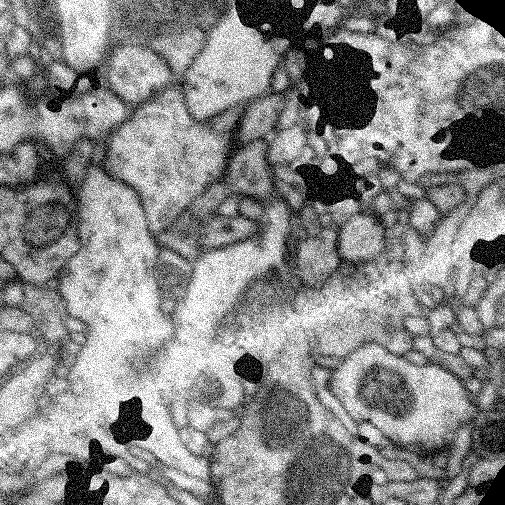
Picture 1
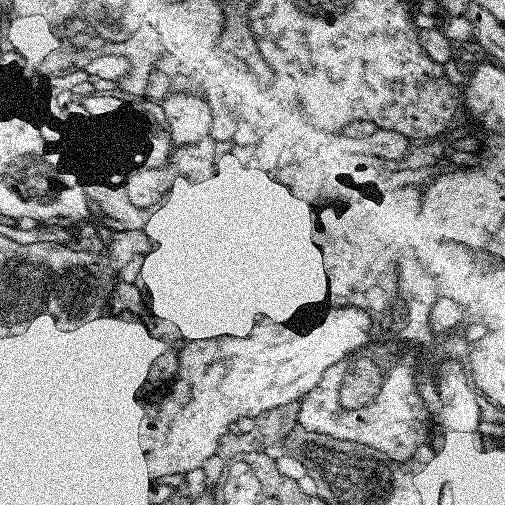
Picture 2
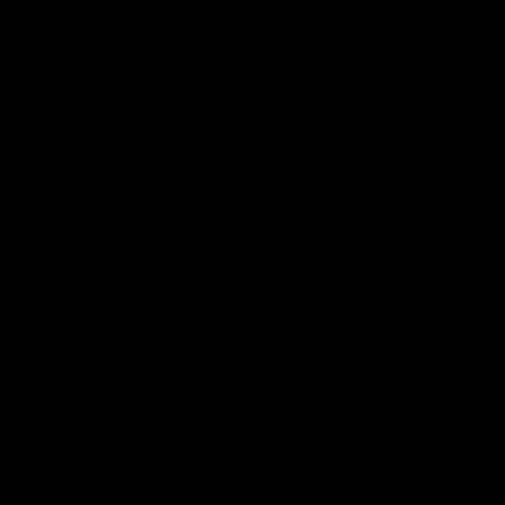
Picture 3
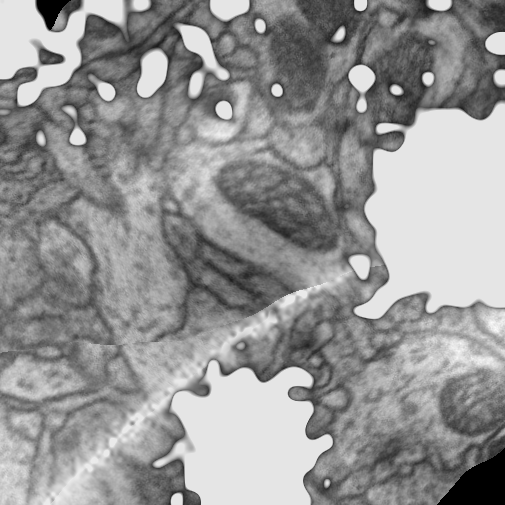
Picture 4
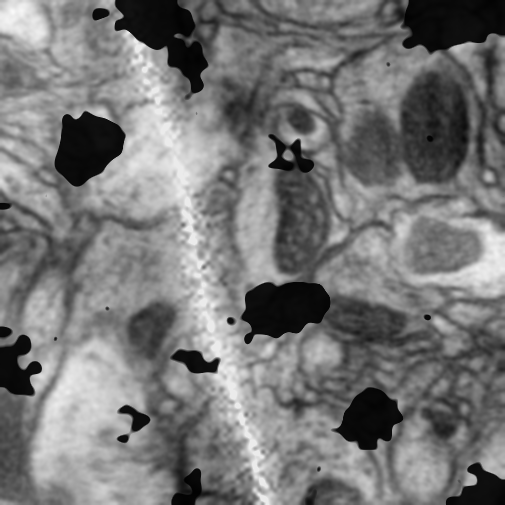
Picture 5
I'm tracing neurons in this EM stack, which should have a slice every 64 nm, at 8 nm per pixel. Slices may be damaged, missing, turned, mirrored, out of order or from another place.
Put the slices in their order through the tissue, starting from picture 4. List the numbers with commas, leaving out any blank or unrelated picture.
4, 5, 1, 2

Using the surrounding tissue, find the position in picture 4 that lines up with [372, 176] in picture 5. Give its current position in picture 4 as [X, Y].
[313, 91]

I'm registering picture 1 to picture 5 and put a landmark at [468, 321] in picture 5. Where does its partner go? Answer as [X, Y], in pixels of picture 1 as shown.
[441, 345]

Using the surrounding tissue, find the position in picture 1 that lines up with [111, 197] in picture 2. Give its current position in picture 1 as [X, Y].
[335, 341]

